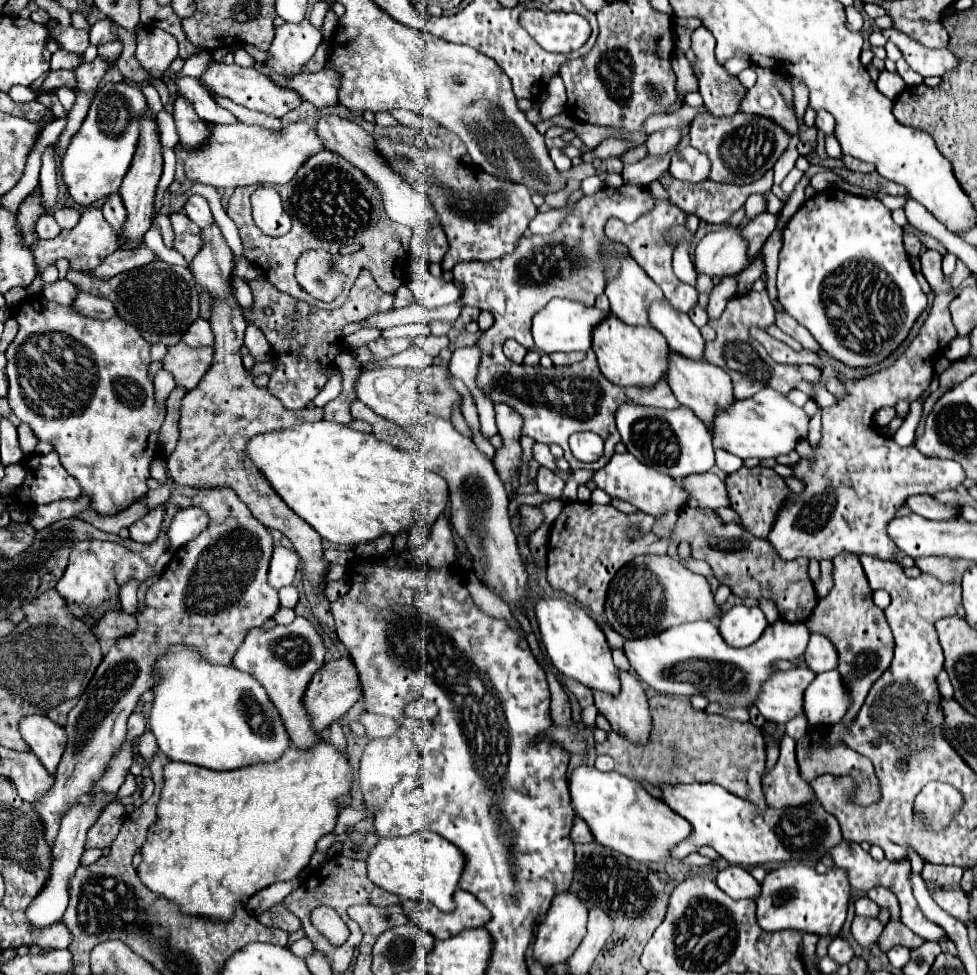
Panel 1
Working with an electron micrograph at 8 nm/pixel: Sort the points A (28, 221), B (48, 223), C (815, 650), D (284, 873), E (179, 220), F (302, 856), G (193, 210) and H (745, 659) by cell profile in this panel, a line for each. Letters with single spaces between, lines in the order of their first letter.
A
B
C
D F
E
G
H

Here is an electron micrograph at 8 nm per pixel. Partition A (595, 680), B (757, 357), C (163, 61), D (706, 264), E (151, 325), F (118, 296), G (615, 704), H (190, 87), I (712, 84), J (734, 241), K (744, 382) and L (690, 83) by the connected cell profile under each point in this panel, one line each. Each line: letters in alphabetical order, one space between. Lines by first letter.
A
B K
C
D J
E F
G
H
I
L

